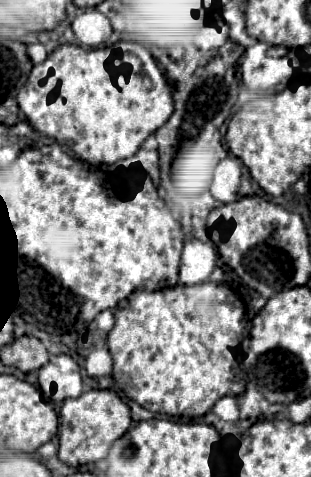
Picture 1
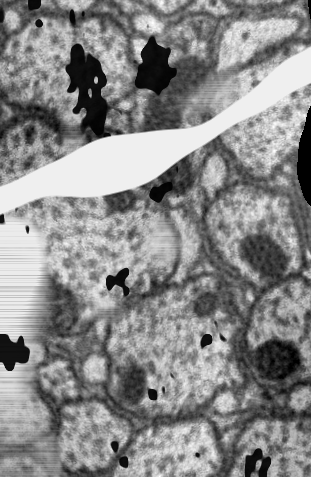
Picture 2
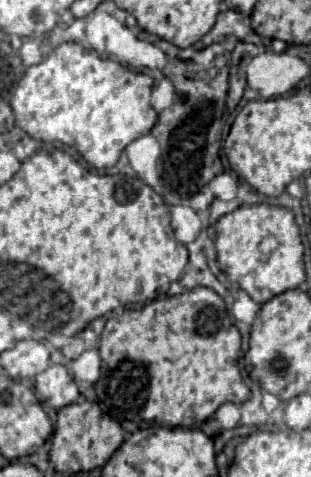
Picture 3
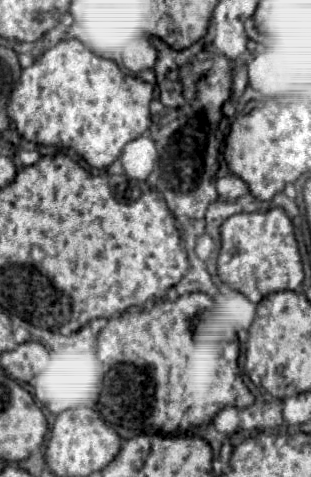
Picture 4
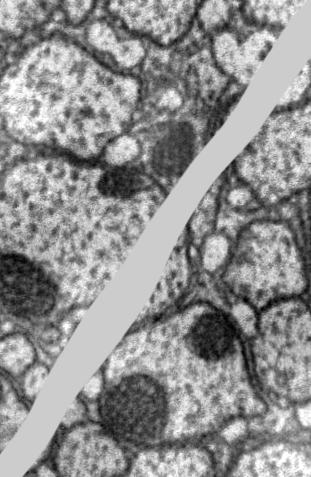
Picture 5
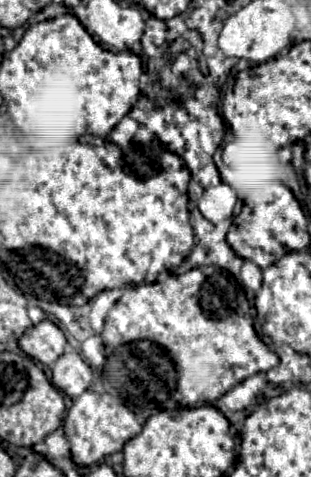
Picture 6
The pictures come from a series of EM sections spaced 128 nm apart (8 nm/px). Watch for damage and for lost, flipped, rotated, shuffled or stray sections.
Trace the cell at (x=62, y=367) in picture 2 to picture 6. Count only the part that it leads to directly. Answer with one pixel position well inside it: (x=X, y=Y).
(x=71, y=374)

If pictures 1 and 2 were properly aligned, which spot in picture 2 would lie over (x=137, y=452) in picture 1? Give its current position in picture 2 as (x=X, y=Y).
(x=142, y=455)

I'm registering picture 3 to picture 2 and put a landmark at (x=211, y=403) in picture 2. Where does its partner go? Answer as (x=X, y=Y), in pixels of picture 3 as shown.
(x=213, y=414)

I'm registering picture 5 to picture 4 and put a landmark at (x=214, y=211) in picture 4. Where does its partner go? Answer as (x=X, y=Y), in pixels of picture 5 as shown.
(x=223, y=218)

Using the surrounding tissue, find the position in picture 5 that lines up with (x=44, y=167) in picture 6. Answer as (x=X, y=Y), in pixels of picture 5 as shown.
(x=28, y=183)

